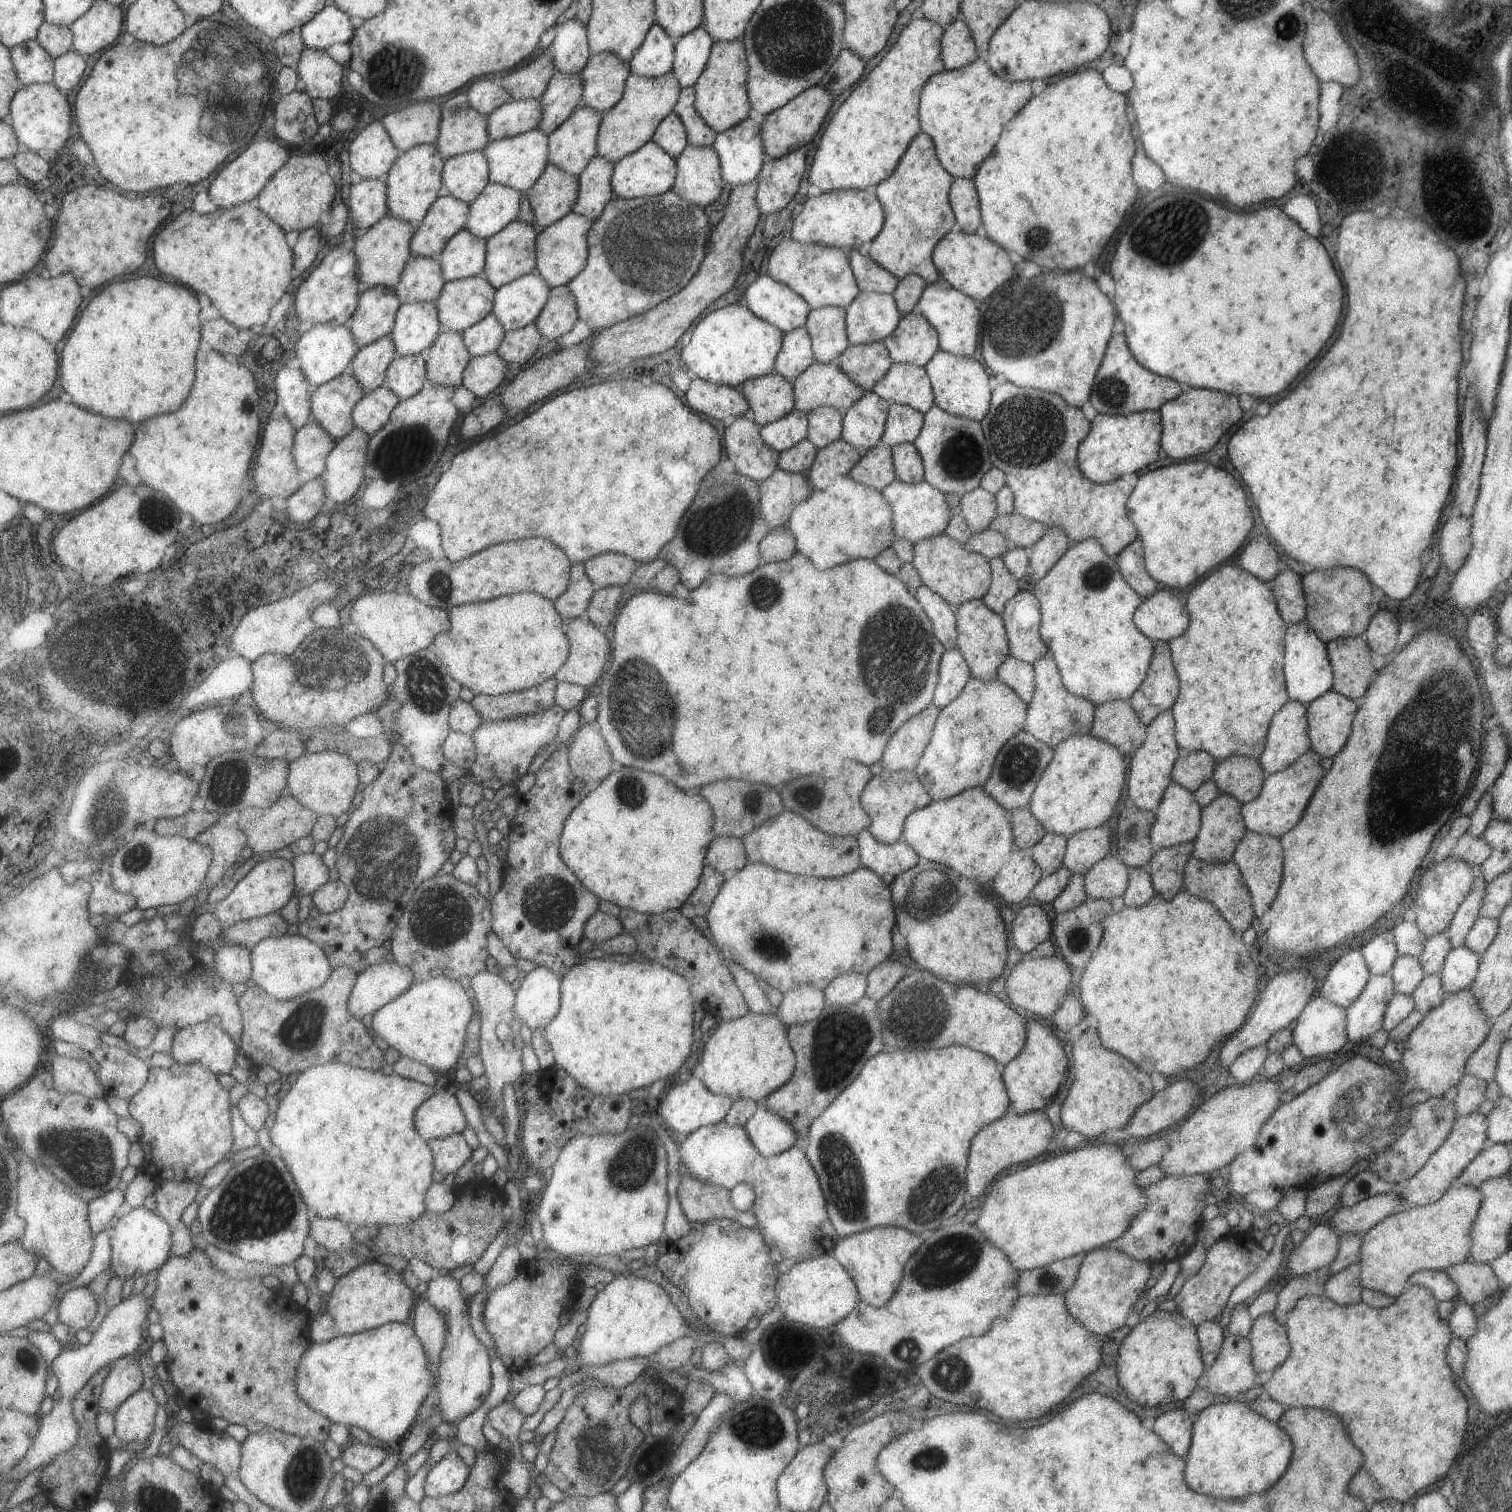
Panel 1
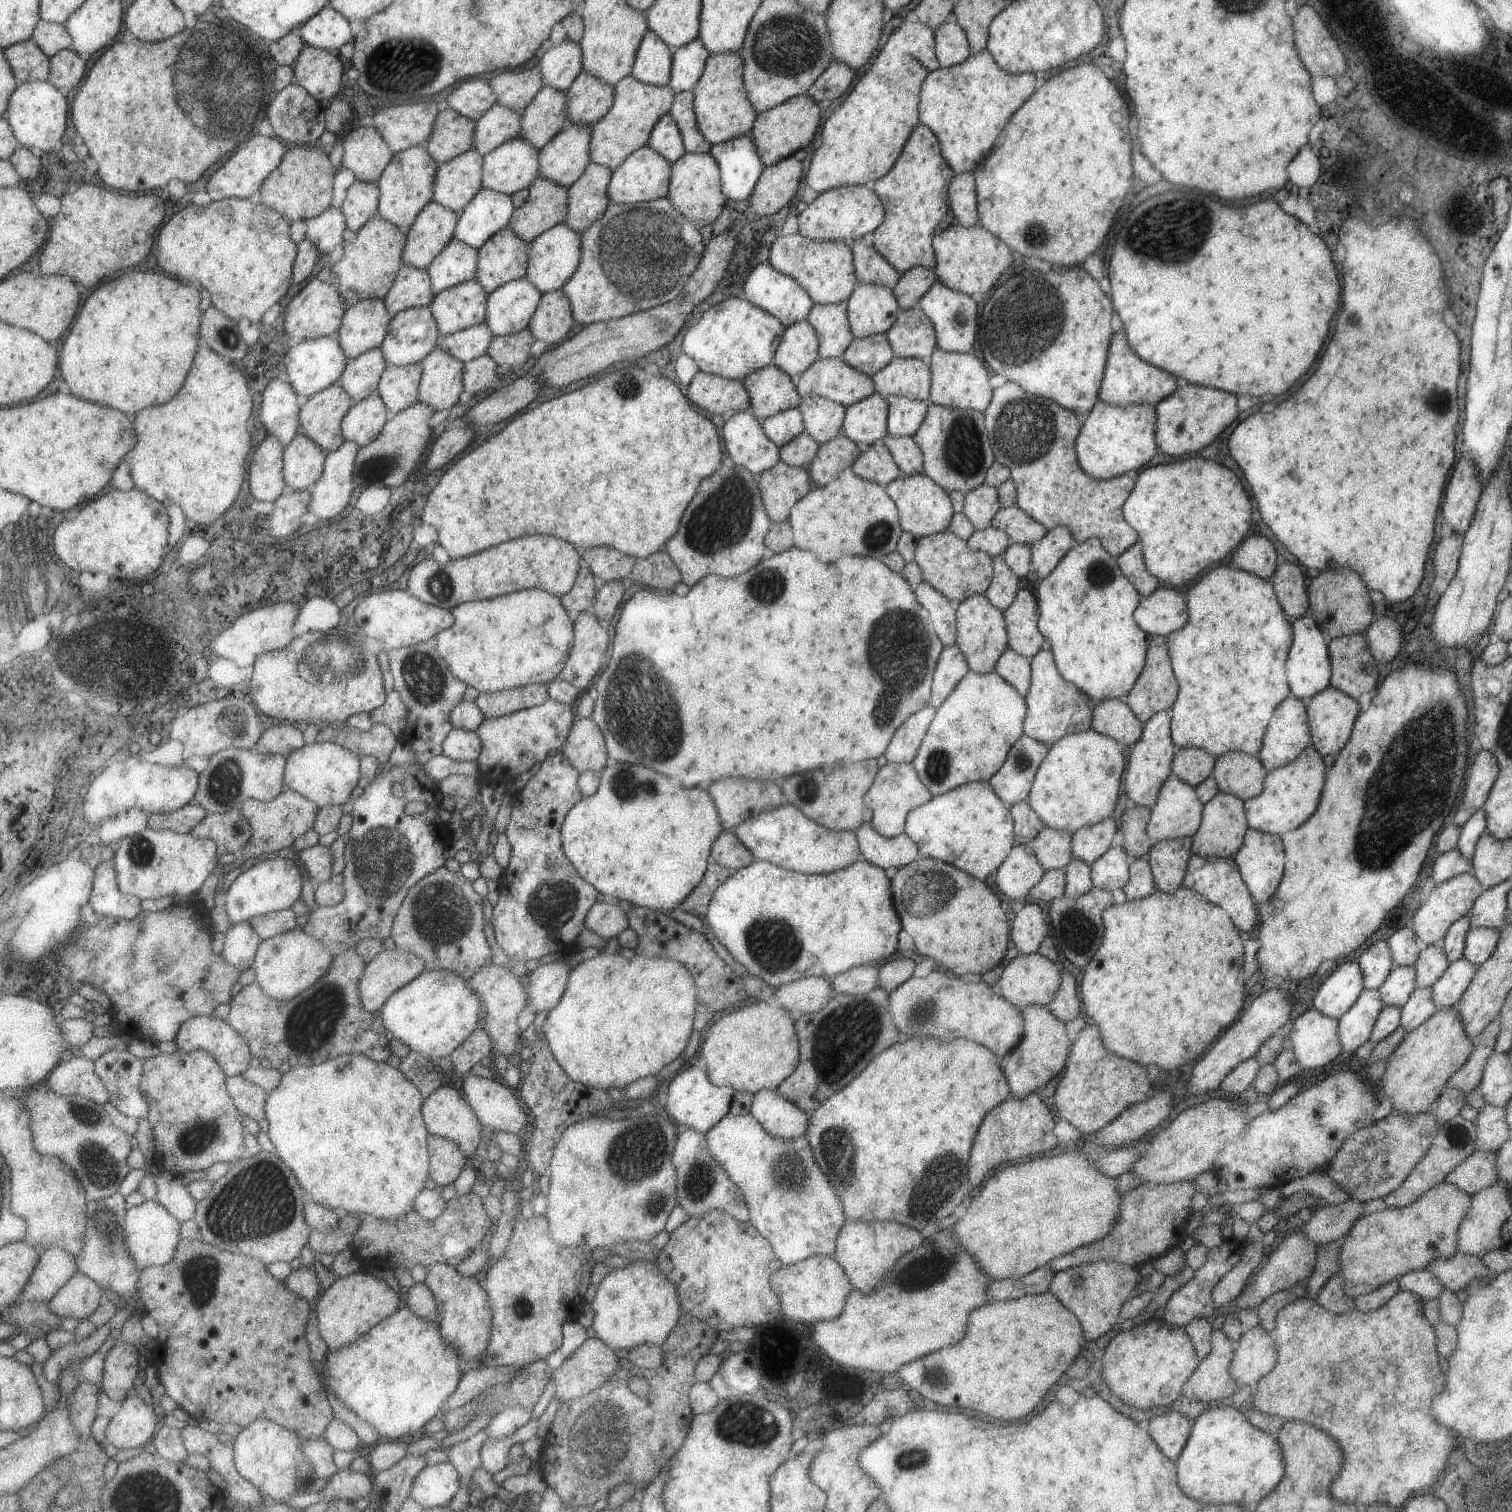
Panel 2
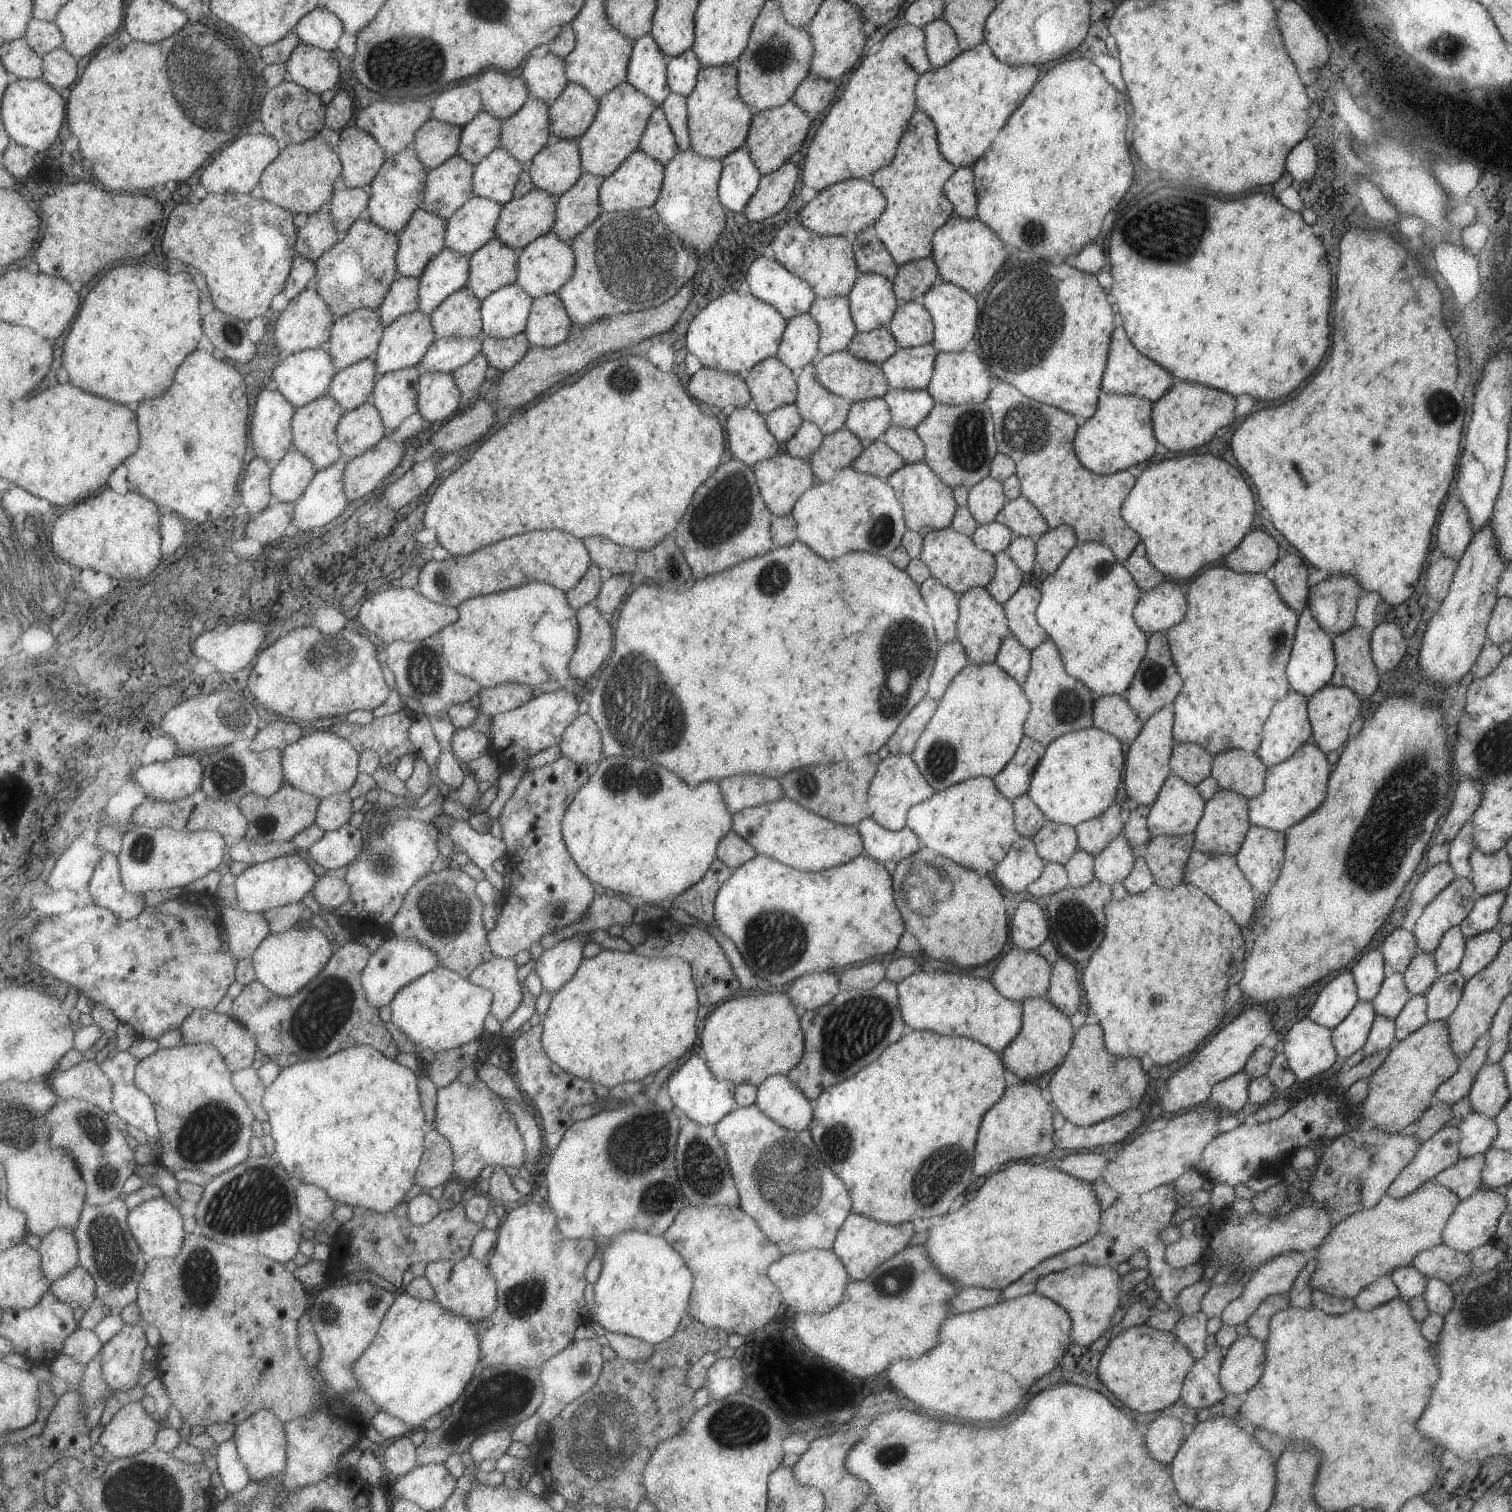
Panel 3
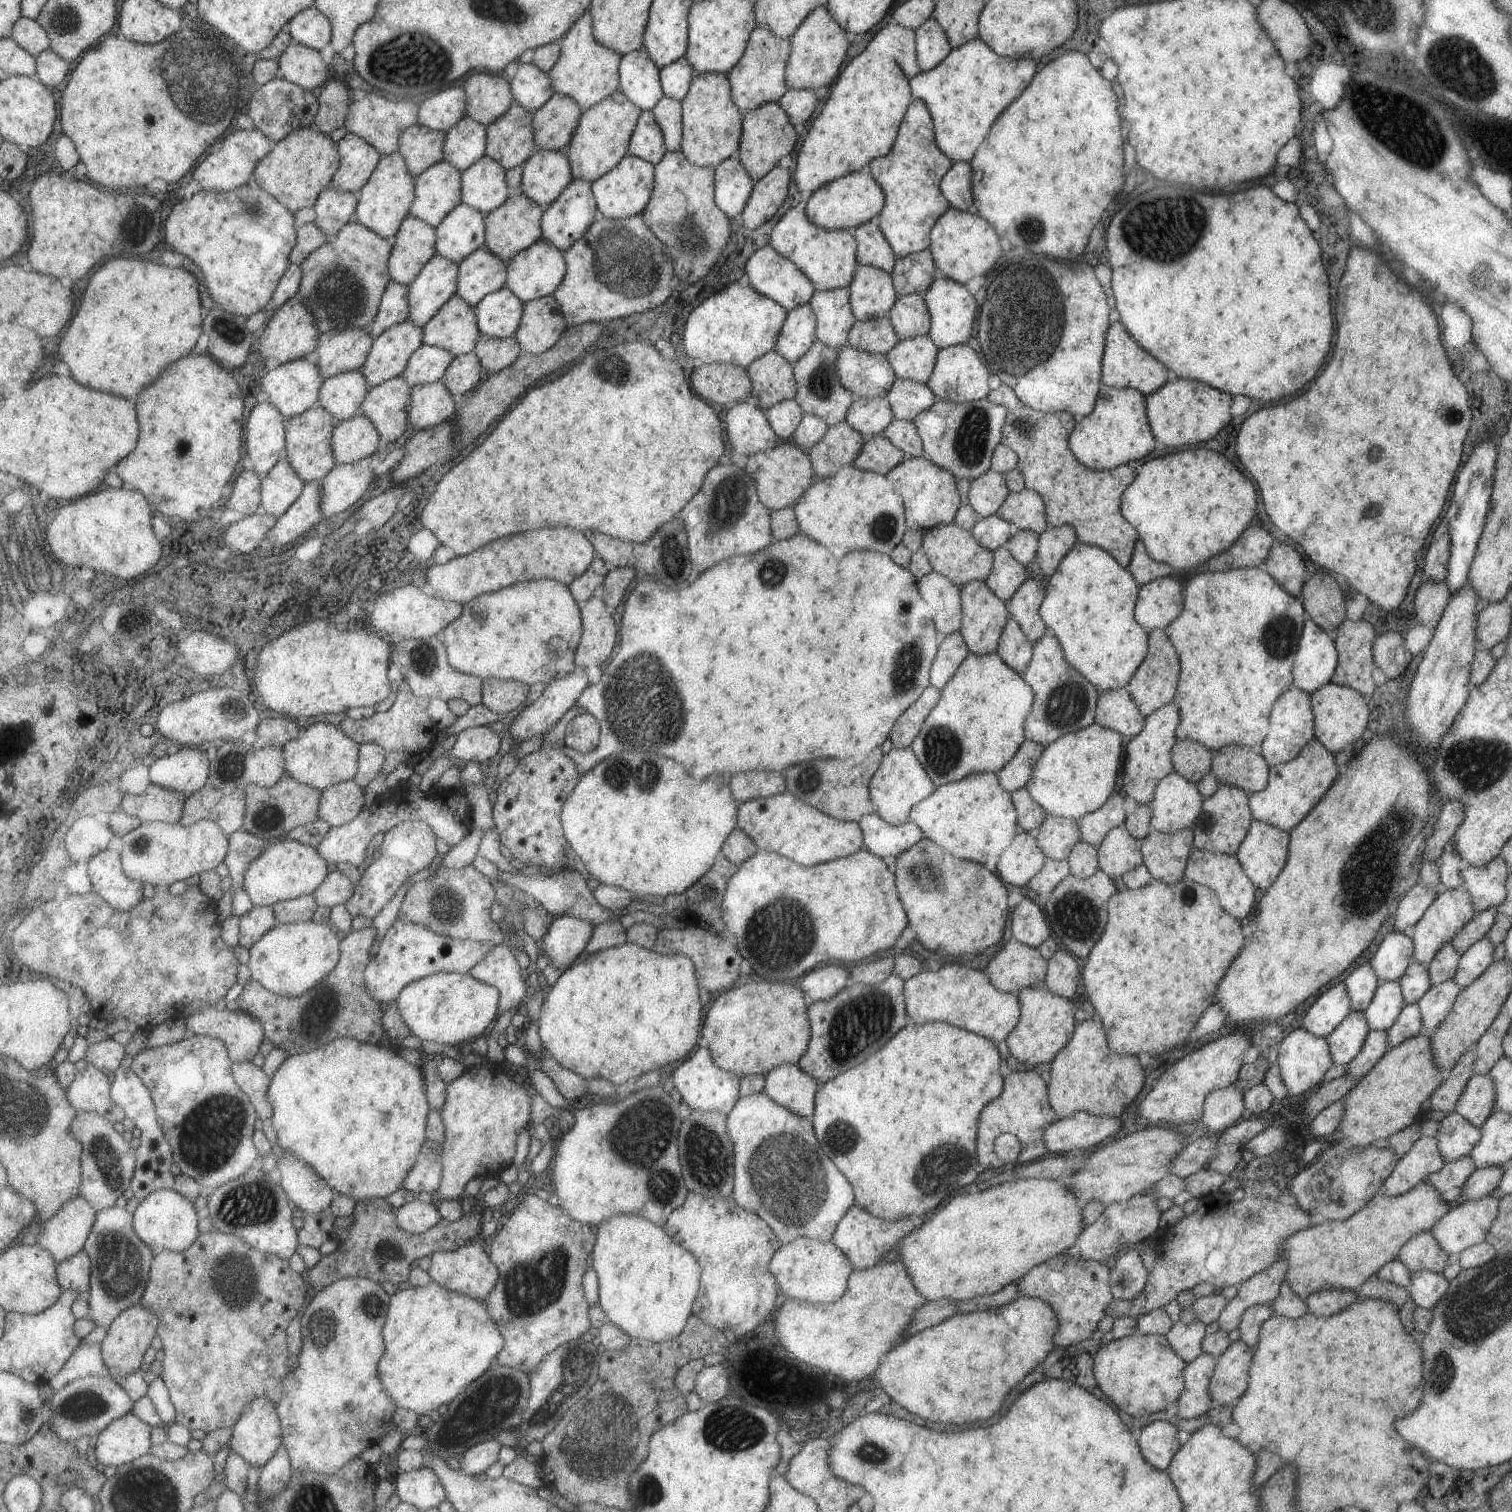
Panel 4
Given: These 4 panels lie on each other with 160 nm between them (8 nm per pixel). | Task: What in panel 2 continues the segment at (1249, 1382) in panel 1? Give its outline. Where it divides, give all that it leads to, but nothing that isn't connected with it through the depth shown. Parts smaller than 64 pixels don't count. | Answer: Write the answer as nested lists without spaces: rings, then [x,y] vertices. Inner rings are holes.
[[[1220,1328],[1213,1330],[1211,1352],[1199,1361],[1186,1380],[1185,1387],[1205,1407],[1209,1402],[1231,1396],[1240,1389],[1229,1372],[1237,1345]]]

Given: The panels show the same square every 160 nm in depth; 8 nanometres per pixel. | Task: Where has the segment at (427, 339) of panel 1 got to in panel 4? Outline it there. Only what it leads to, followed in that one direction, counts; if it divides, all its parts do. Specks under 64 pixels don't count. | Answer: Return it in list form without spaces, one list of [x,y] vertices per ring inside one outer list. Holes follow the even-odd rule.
[[[413,319],[388,328],[377,337],[368,360],[362,368],[371,387],[401,376],[408,368],[410,358],[424,342],[424,328]]]

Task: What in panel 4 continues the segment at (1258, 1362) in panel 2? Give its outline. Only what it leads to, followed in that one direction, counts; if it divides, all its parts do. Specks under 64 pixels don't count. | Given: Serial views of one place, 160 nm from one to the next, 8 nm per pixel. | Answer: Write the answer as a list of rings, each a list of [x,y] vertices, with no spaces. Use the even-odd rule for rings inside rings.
[[[1238,1339],[1216,1357],[1208,1386],[1208,1393],[1215,1404],[1233,1406],[1245,1392],[1252,1354],[1253,1349]]]

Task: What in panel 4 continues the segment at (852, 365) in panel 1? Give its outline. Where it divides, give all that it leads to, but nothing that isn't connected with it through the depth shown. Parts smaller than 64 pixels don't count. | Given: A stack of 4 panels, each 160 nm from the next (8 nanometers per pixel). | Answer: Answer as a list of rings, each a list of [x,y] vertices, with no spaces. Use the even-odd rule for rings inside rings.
[[[885,316],[868,321],[855,321],[849,329],[846,344],[874,355],[886,355],[897,341],[890,319]]]

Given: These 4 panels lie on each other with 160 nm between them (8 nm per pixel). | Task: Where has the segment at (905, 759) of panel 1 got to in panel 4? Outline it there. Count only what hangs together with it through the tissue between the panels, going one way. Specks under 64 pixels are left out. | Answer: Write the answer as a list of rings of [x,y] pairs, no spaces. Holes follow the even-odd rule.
[[[927,685],[917,698],[917,702],[909,705],[903,714],[895,721],[889,733],[889,740],[896,749],[904,749],[910,746],[915,735],[919,732],[929,710],[937,704],[939,700],[938,688]]]

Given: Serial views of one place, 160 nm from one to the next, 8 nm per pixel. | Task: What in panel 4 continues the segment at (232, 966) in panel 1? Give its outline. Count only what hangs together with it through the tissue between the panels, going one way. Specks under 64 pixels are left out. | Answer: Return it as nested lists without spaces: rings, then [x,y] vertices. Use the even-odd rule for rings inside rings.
[[[274,905],[253,906],[250,911],[239,917],[239,944],[250,949],[280,924]]]

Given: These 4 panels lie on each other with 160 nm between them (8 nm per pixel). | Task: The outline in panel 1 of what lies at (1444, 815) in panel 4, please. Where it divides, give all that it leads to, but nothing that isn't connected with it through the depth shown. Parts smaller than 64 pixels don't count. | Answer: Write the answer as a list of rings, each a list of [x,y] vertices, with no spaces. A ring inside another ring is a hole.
[[[1493,728],[1493,730],[1485,732],[1483,742],[1485,742],[1485,750],[1478,760],[1471,791],[1459,803],[1459,808],[1463,815],[1470,815],[1475,810],[1480,796],[1485,791],[1490,790],[1508,759],[1508,746],[1505,744],[1499,728]]]

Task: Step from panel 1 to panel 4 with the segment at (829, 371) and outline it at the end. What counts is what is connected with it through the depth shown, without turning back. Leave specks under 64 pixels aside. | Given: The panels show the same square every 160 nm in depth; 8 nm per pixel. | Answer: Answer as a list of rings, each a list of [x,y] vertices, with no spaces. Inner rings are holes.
[[[847,344],[836,350],[834,369],[839,384],[858,397],[884,397],[896,379],[885,355],[874,355]]]

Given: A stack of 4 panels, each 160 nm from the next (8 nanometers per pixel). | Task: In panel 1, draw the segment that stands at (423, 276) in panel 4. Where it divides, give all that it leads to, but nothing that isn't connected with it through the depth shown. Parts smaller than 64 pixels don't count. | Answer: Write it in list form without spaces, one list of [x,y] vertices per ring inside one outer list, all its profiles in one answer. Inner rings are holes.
[[[467,228],[448,242],[445,250],[437,257],[447,282],[483,273],[486,242]]]

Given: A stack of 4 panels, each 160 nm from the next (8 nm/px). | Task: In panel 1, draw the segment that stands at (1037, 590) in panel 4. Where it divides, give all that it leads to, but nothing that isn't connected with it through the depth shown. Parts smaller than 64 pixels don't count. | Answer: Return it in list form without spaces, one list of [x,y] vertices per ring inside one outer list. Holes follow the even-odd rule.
[[[1019,591],[1011,597],[1002,610],[1002,621],[1008,638],[1008,656],[1032,664],[1041,657],[1049,656],[1046,644],[1038,633],[1040,625],[1040,608],[1037,599],[1029,591]]]

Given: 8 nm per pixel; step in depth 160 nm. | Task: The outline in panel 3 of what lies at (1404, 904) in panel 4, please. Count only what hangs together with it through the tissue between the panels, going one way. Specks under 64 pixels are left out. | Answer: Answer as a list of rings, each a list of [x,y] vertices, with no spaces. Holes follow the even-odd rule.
[[[1447,861],[1434,864],[1423,873],[1423,876],[1414,883],[1414,888],[1410,893],[1407,908],[1413,904],[1425,906],[1431,902],[1438,892],[1445,888],[1454,878],[1452,868]]]

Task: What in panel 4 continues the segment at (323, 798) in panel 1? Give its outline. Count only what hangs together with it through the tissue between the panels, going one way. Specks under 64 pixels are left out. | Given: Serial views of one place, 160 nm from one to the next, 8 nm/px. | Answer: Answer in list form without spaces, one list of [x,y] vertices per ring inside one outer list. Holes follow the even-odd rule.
[[[339,724],[312,725],[283,747],[287,775],[322,791],[333,785],[352,781],[360,769],[360,744],[345,734]]]

